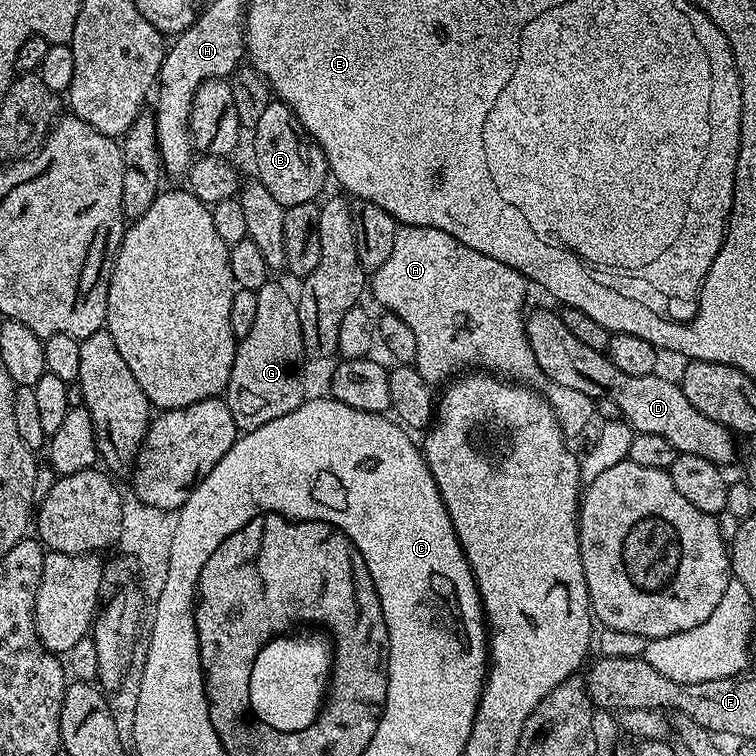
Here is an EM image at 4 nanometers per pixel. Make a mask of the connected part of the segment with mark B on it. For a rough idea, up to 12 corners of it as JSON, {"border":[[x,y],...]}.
{"border":[[273,98],[252,136],[255,179],[283,208],[329,183],[324,151]]}

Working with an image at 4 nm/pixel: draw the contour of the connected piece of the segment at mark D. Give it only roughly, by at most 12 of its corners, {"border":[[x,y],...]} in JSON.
{"border":[[548,308],[524,329],[545,381],[601,388],[633,433],[721,466],[734,434],[675,379],[622,374]]}

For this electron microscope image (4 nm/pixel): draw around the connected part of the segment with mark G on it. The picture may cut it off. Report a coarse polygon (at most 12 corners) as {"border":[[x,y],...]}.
{"border":[[255,289],[222,398],[241,433],[306,399],[297,301]]}

